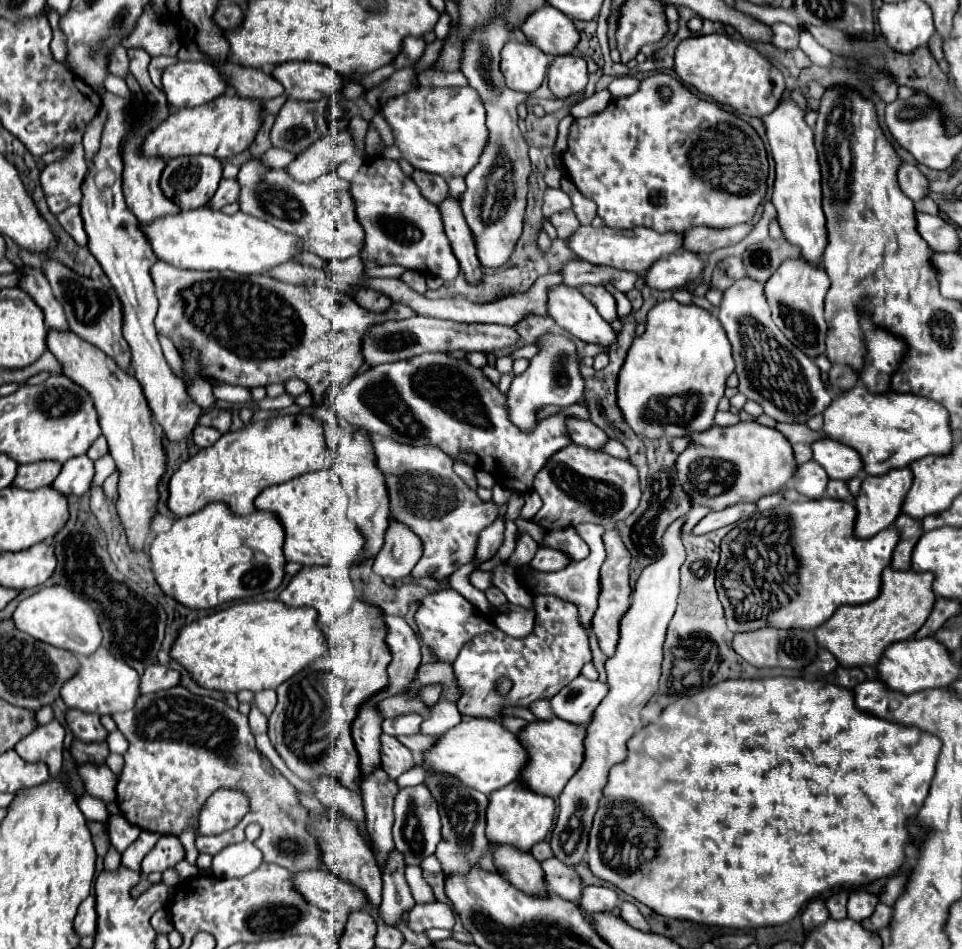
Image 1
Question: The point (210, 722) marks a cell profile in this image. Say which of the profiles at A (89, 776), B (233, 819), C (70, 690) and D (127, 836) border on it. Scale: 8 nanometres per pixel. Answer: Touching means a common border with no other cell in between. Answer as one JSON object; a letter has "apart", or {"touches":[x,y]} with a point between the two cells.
{"A":{"touches":[114,788]},"B":{"touches":[237,823]},"C":{"touches":[129,709]},"D":{"touches":[130,822]}}

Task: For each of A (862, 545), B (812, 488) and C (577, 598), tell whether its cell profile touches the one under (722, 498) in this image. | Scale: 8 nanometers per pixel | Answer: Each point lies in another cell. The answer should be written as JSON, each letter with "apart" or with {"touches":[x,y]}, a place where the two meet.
{"A":{"touches":[747,518]},"B":{"touches":[793,475]},"C":"apart"}

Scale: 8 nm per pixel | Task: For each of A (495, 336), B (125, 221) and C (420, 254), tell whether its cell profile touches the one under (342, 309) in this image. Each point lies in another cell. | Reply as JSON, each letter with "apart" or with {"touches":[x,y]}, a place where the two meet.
{"A":{"touches":[376,324]},"B":{"touches":[155,295]},"C":"apart"}

